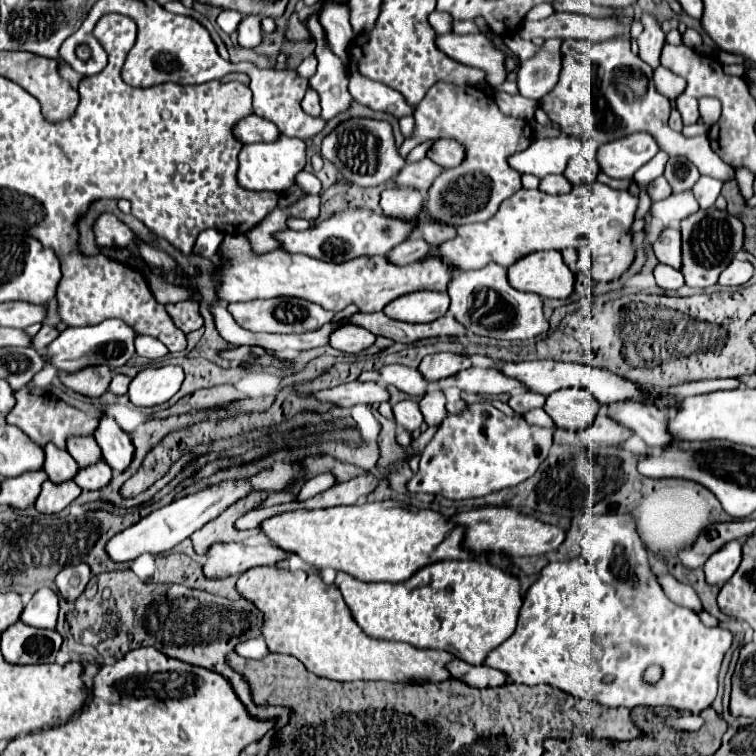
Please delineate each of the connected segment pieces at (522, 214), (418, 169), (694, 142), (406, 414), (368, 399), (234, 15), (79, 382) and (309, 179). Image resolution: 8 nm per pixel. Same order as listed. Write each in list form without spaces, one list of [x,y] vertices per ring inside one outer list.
[[[589,183],[573,187],[565,195],[545,195],[537,189],[521,189],[505,203],[499,211],[483,223],[461,225],[455,239],[445,241],[439,247],[443,263],[447,263],[455,273],[481,269],[495,261],[503,267],[513,265],[517,259],[543,251],[543,249],[563,249],[583,243],[593,255],[593,279],[611,281],[621,277],[633,261],[631,237],[627,235],[633,215],[637,209],[637,199],[629,191],[613,191],[601,183]]]
[[[421,159],[417,163],[407,163],[399,175],[395,175],[395,183],[401,187],[413,187],[419,189],[423,195],[427,193],[429,185],[433,183],[433,179],[441,173],[441,167],[437,163],[433,163],[431,159]]]
[[[567,39],[561,45],[561,75],[559,83],[539,101],[551,123],[571,137],[595,139],[609,143],[631,135],[633,131],[645,131],[657,139],[661,151],[669,157],[689,159],[701,175],[715,177],[719,181],[735,179],[735,171],[721,163],[717,153],[709,147],[707,135],[685,137],[669,129],[669,101],[655,91],[653,69],[631,53],[631,45],[625,39],[609,39],[603,43]]]
[[[411,399],[399,401],[397,405],[393,405],[393,415],[395,415],[397,423],[401,423],[407,431],[415,431],[423,423],[423,415],[419,411],[419,403],[411,401]]]
[[[361,381],[345,383],[341,387],[317,393],[319,401],[333,401],[339,407],[353,407],[357,403],[367,403],[367,405],[383,403],[389,401],[389,397],[391,395],[387,387],[381,387],[379,383],[361,383]]]
[[[223,9],[221,13],[219,13],[219,17],[217,17],[217,23],[219,23],[219,27],[225,31],[225,33],[235,33],[237,31],[237,27],[239,27],[239,23],[241,23],[241,19],[243,19],[243,15],[239,13],[239,11],[231,11],[231,9]]]
[[[107,365],[97,367],[85,367],[85,371],[75,371],[73,375],[59,373],[59,379],[65,387],[83,393],[87,397],[99,397],[107,391],[111,383],[111,371]]]
[[[301,171],[301,173],[297,175],[297,185],[301,185],[307,193],[313,193],[313,195],[317,195],[317,193],[321,191],[319,179],[317,179],[313,173],[307,173],[307,171]]]

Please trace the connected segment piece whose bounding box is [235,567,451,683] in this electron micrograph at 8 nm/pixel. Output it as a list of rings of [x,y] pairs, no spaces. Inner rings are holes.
[[[251,567],[247,569],[235,583],[237,593],[251,601],[263,613],[263,627],[261,633],[267,641],[271,653],[283,653],[297,657],[311,673],[335,681],[357,681],[357,679],[371,679],[371,681],[399,681],[399,683],[421,683],[421,681],[445,681],[449,673],[445,665],[449,663],[447,651],[433,651],[433,649],[415,649],[408,643],[373,639],[365,635],[351,613],[335,585],[325,585],[317,573],[305,571],[289,571],[277,567]]]

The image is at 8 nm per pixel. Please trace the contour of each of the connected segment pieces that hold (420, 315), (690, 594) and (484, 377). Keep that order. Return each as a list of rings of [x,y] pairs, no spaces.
[[[413,291],[401,295],[385,305],[385,315],[407,323],[429,323],[443,317],[449,309],[449,295],[445,291]]]
[[[655,573],[655,577],[657,577],[657,583],[661,585],[661,589],[665,591],[665,595],[667,595],[673,603],[677,603],[677,605],[681,605],[681,607],[687,607],[687,609],[693,609],[693,611],[703,611],[697,593],[695,593],[689,585],[679,583],[679,581],[677,581],[673,575],[669,575],[669,573]]]
[[[469,367],[459,375],[441,379],[437,383],[441,387],[457,387],[465,393],[477,393],[477,395],[501,395],[501,393],[513,393],[515,389],[525,387],[519,379],[507,377],[495,367],[489,367],[489,369]]]

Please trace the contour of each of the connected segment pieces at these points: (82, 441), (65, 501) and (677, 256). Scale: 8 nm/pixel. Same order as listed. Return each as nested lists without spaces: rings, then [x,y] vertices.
[[[79,435],[79,437],[69,437],[67,439],[67,453],[79,463],[79,467],[93,465],[101,459],[101,449],[97,447],[93,437]]]
[[[49,479],[41,485],[41,493],[35,501],[35,509],[39,513],[59,513],[65,509],[73,499],[77,499],[81,489],[75,481],[69,483],[49,483]]]
[[[663,229],[659,239],[653,243],[653,253],[659,263],[673,269],[681,267],[681,233],[679,229]]]

